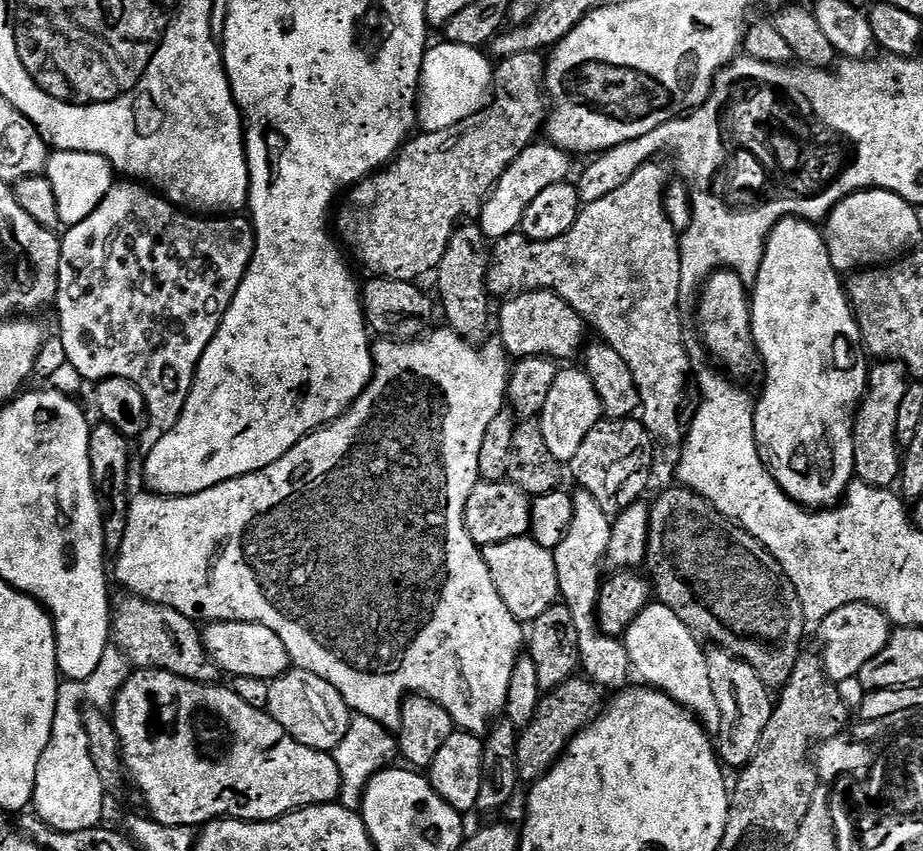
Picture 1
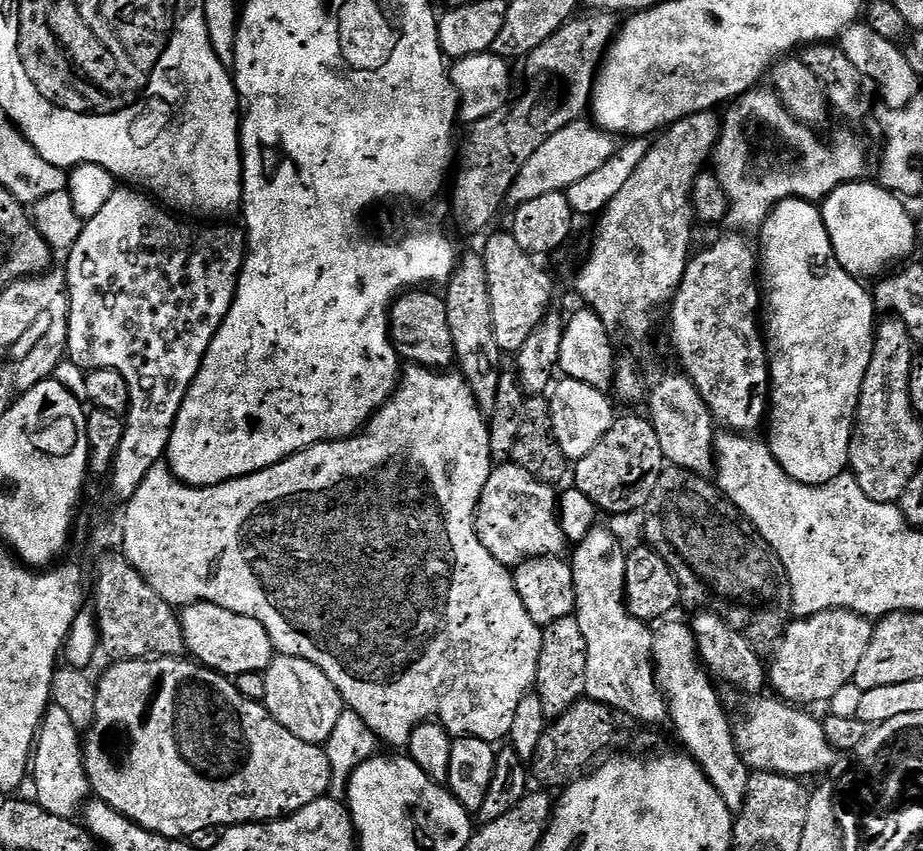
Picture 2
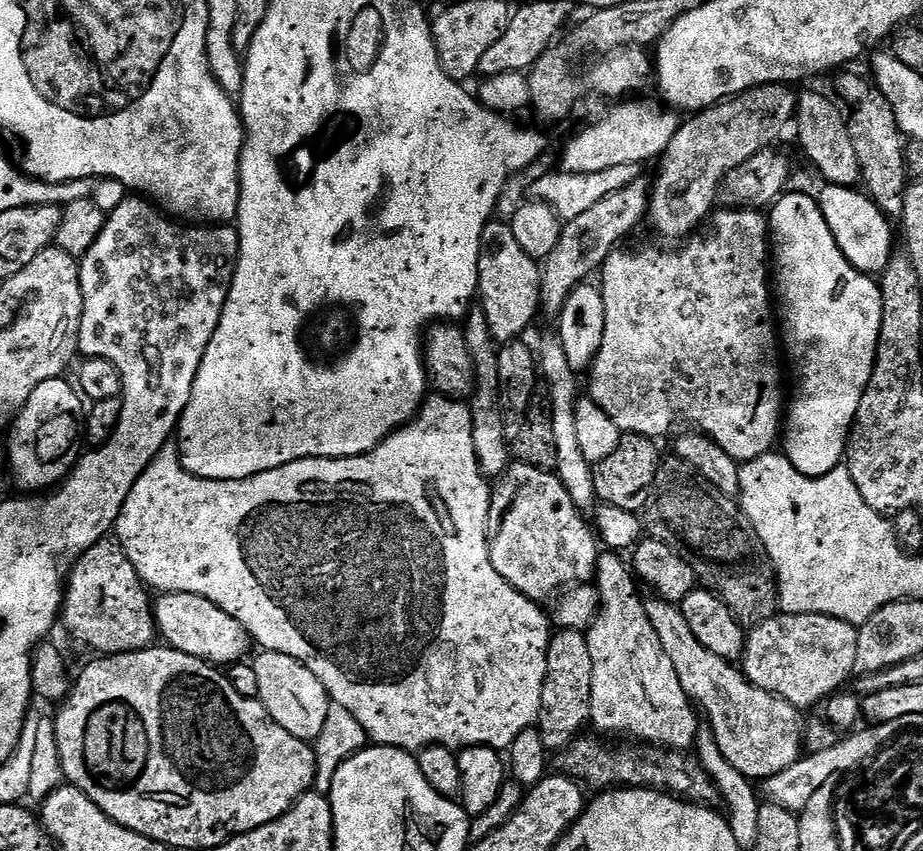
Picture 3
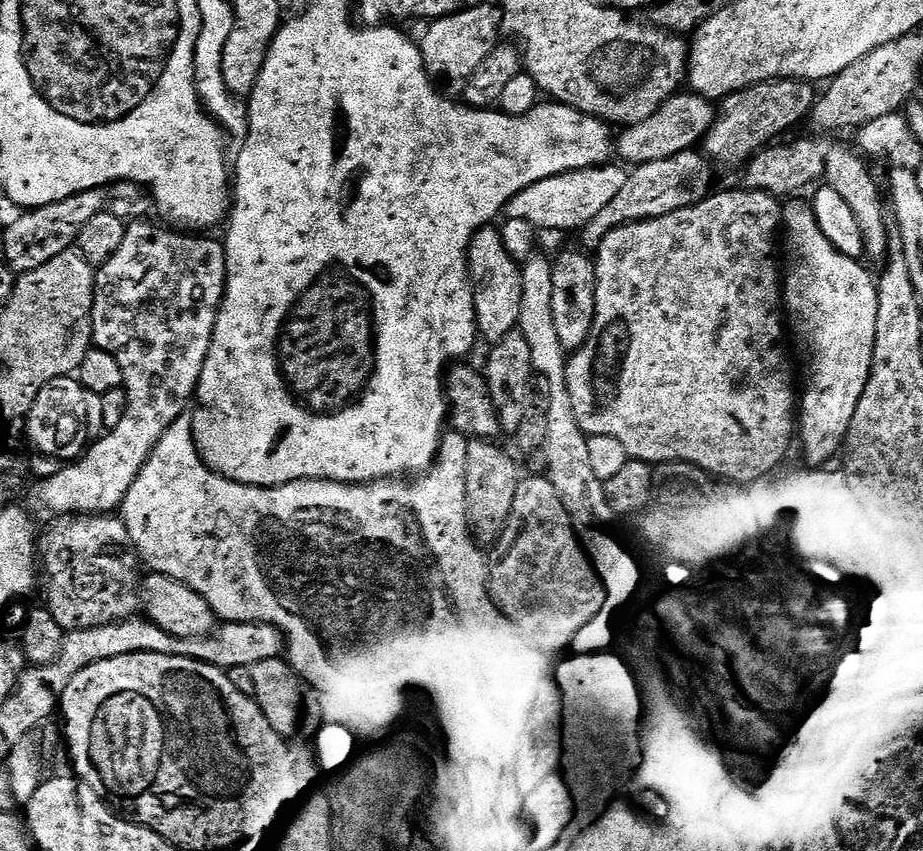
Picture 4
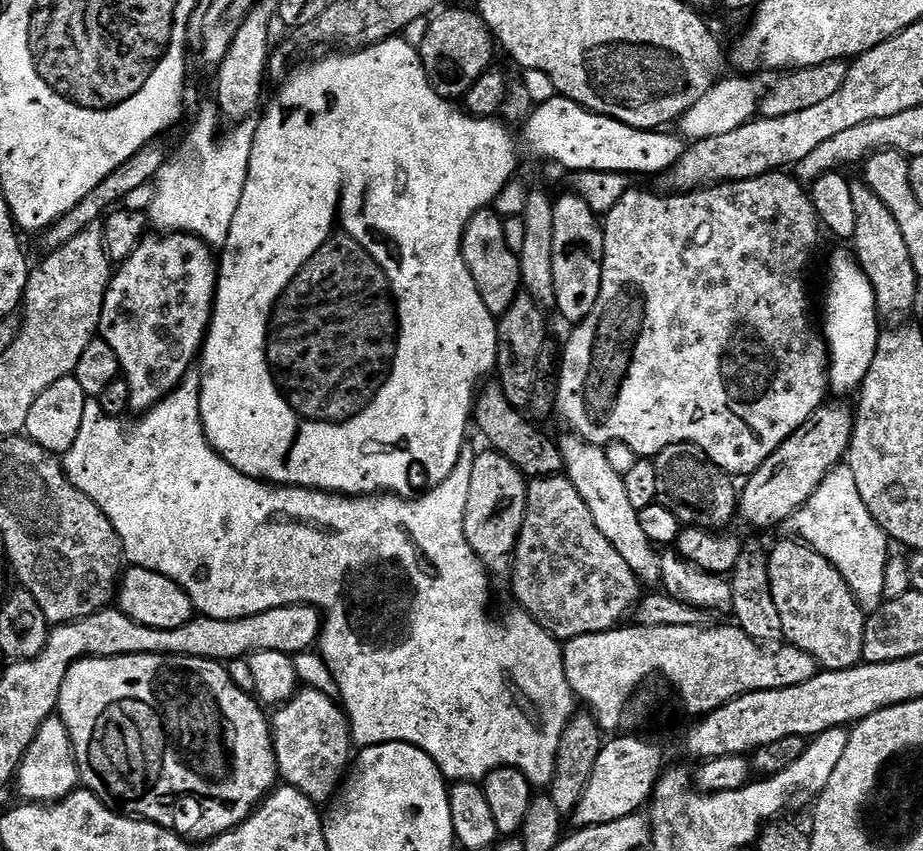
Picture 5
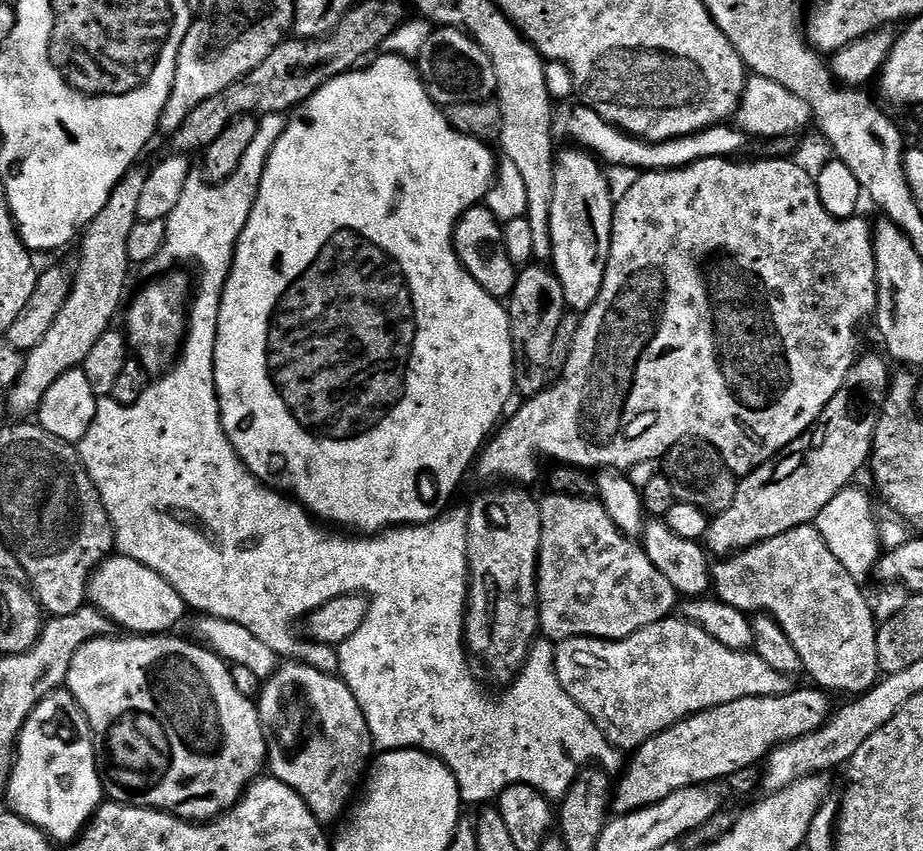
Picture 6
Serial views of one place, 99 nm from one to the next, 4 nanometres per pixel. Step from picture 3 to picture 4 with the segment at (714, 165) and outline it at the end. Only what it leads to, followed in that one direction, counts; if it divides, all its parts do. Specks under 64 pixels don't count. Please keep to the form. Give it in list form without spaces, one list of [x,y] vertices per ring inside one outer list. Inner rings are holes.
[[[764,80],[761,84],[752,84],[749,88],[743,88],[723,97],[724,112],[722,108],[706,135],[706,143],[708,142],[709,148],[707,151],[713,157],[721,156],[728,164],[741,163],[740,165],[743,165],[765,146],[771,145],[777,139],[775,136],[790,131],[803,116],[805,119],[811,113],[812,106],[818,99],[817,89],[812,88],[815,87],[806,80]]]

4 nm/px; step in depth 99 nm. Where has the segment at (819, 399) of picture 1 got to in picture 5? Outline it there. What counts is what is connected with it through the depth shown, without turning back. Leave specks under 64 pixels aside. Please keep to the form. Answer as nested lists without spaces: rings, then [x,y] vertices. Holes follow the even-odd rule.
[[[840,252],[828,264],[822,335],[828,342],[828,383],[833,393],[848,396],[863,384],[880,341],[882,317],[876,310],[874,286],[851,255]]]

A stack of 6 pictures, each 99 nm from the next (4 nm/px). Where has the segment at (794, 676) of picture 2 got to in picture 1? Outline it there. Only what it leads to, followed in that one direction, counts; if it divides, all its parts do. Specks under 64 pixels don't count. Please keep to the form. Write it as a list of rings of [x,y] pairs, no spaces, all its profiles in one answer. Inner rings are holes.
[[[844,604],[834,610],[827,618],[819,621],[820,640],[824,643],[822,651],[822,668],[833,681],[848,680],[859,677],[862,666],[882,646],[886,646],[890,635],[890,621],[883,612],[879,612],[873,604]]]

